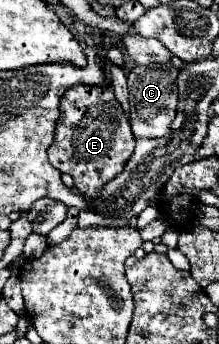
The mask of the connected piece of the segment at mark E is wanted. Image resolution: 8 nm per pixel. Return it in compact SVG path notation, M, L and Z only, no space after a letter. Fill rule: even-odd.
M80 85L64 93L60 99L60 121L56 125L56 137L48 149L48 159L58 171L72 175L80 195L96 199L102 187L122 173L132 151L134 135L112 89Z

